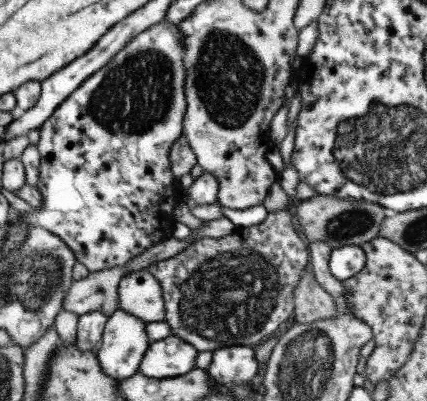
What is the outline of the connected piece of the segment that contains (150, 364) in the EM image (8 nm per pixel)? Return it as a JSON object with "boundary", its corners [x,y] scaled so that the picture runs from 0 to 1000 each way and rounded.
{"boundary":[[[415,840],[354,850],[333,885],[321,930],[354,945],[410,943],[457,918],[461,880],[443,855]]]}

